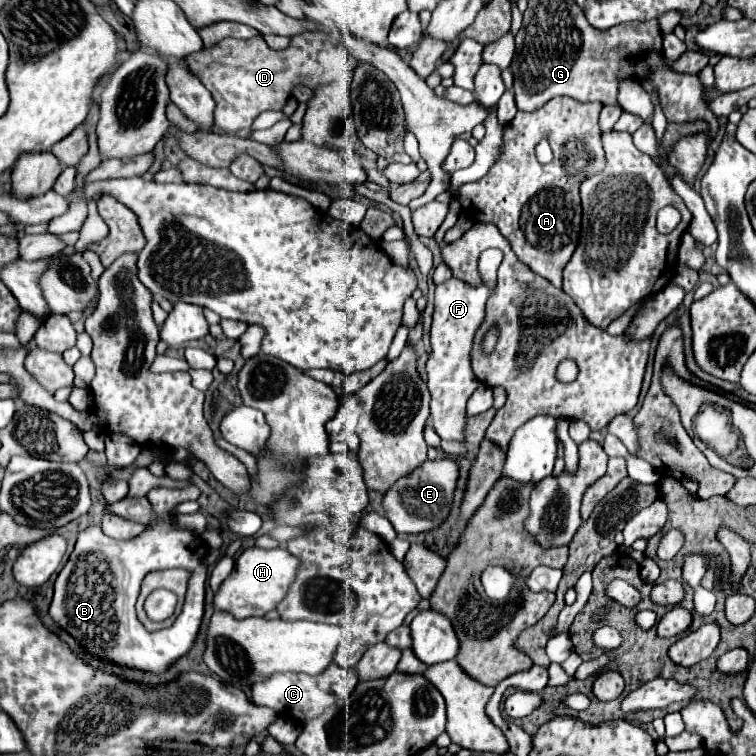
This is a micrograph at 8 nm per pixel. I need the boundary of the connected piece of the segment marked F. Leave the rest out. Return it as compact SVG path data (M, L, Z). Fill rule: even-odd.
M448 279L446 283L436 285L436 301L434 301L434 321L432 321L432 353L428 357L428 389L432 395L430 411L432 411L432 427L442 439L460 441L464 439L464 423L466 423L466 401L478 387L478 379L470 367L470 347L472 337L478 325L484 319L484 291L480 287L468 287L460 279Z

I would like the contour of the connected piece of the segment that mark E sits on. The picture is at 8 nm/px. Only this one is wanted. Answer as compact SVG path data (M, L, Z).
M440 457L436 461L422 463L416 475L408 475L408 479L400 479L400 483L394 483L388 495L384 495L382 505L396 533L426 533L440 527L448 519L452 509L458 471L460 467L456 461L452 461L450 457Z

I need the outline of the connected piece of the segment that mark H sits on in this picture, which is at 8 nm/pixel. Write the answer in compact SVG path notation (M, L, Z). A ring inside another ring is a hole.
M250 547L236 559L232 575L220 585L218 593L214 595L214 607L218 611L232 613L236 619L264 617L268 611L278 607L284 595L288 595L292 583L296 581L298 569L300 569L300 559L296 559L284 547L278 549Z

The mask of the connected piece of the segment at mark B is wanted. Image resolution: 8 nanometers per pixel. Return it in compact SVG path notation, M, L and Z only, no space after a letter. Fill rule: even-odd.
M156 523L156 527L146 529L130 541L108 539L98 525L86 527L78 533L76 547L56 577L50 617L58 627L70 633L86 653L98 657L100 661L148 673L168 671L180 657L192 651L200 631L206 581L206 567L202 565L202 559L206 551L208 545L204 539L192 535L190 531L176 531L176 527L168 527L168 523ZM170 567L184 567L192 571L184 611L176 617L172 627L148 633L138 621L134 609L140 583L146 573ZM112 593L114 597L108 605L108 595Z

